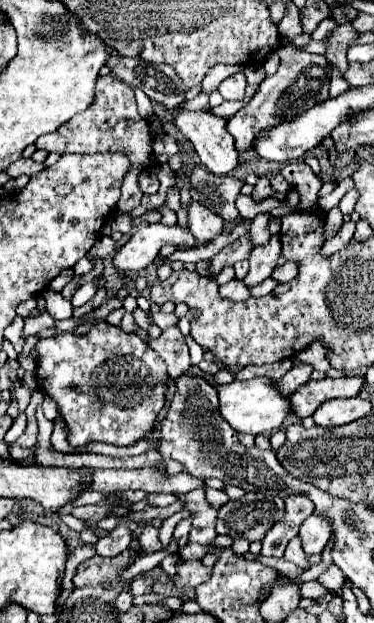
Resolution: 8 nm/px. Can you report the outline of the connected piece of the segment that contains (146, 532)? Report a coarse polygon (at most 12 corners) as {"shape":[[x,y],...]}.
{"shape":[[155,527],[139,533],[143,552],[131,559],[136,561],[149,553],[161,551],[159,533]]}

